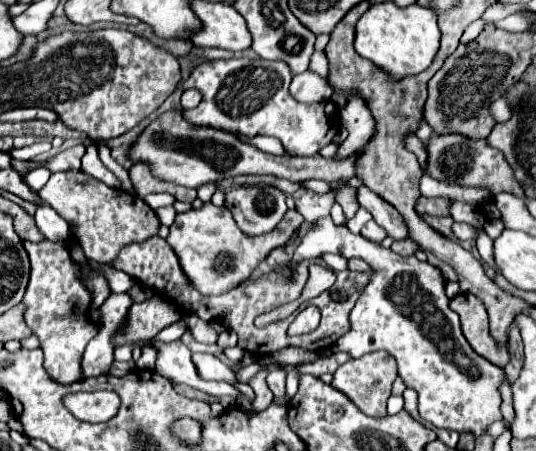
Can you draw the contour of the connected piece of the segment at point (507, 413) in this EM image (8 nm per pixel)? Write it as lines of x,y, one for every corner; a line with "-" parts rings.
502,386
500,392
502,392
502,416
506,422
512,422
516,418
512,408
512,390
508,386

